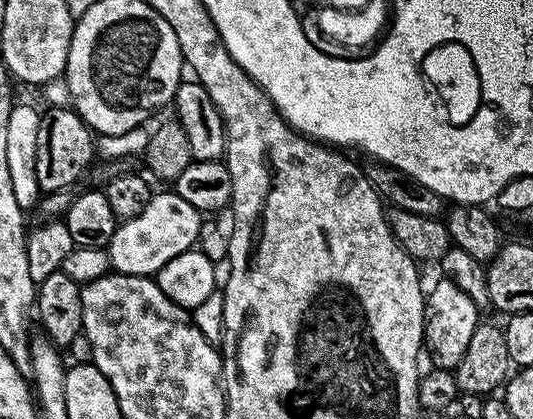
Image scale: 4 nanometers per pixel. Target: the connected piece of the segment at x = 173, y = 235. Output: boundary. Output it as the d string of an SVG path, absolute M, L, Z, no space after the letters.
M174 191L157 192L146 203L146 211L129 221L117 224L116 234L108 244L111 268L117 273L134 275L135 277L152 277L159 269L176 255L191 250L200 240L202 215L186 199L182 199Z

